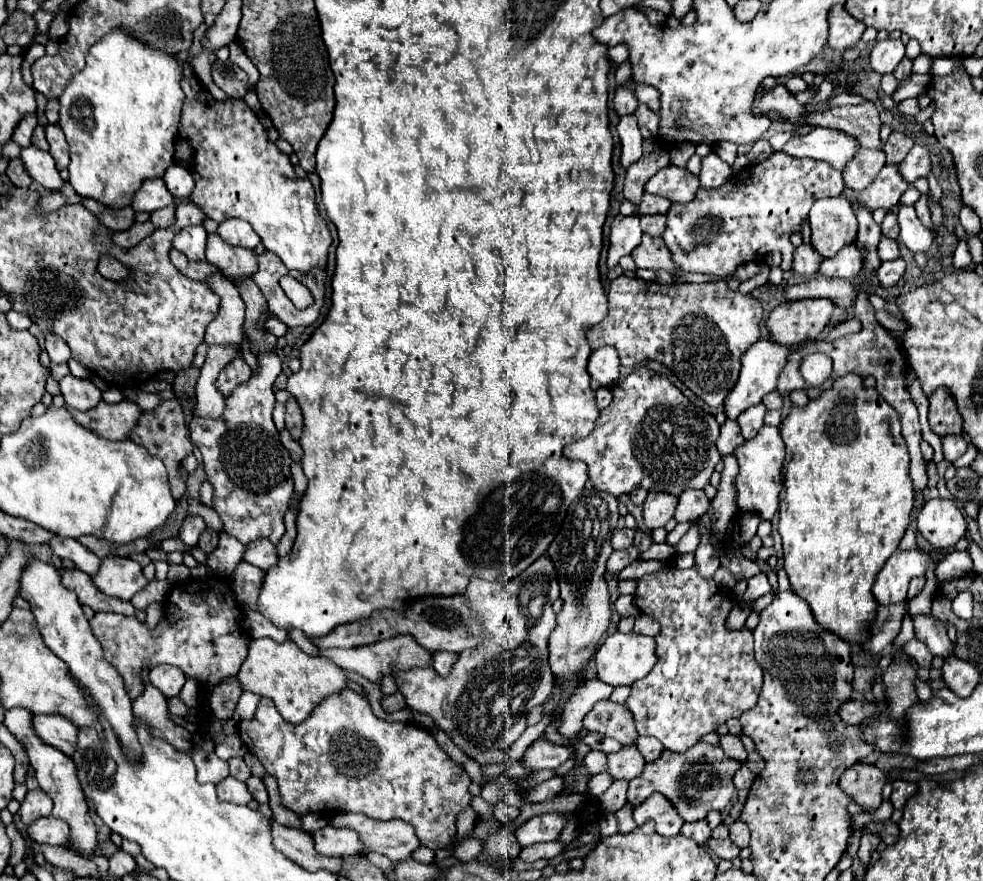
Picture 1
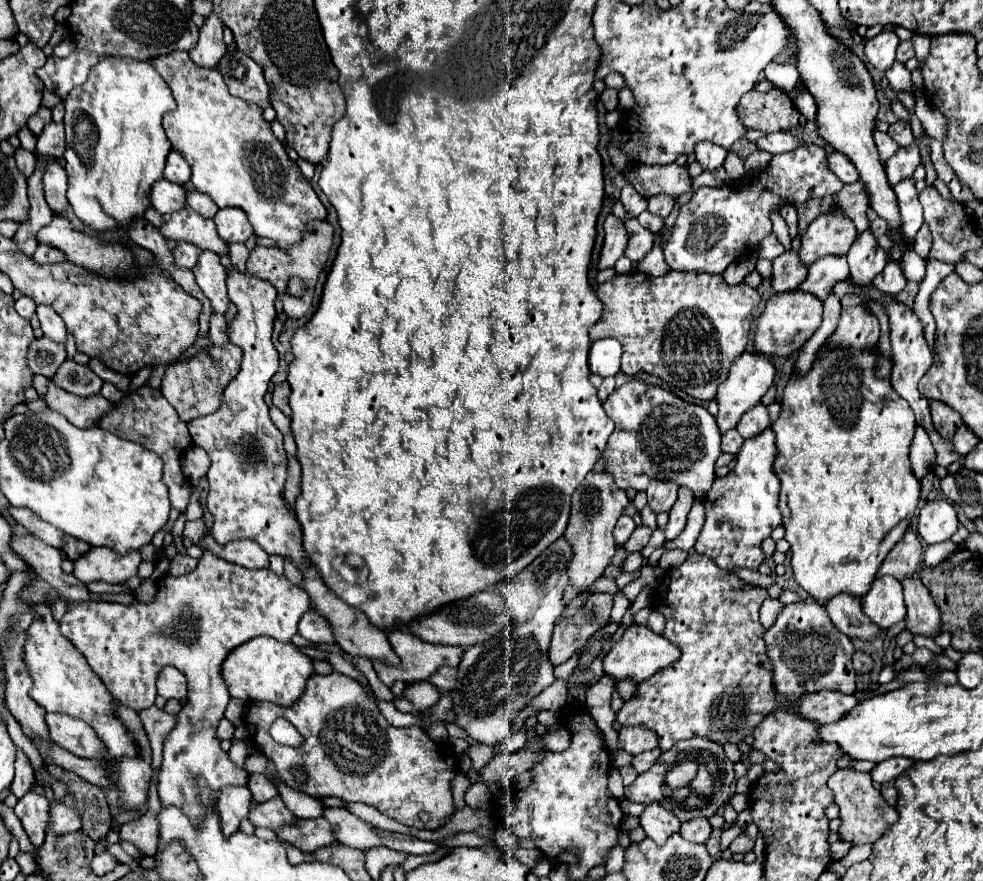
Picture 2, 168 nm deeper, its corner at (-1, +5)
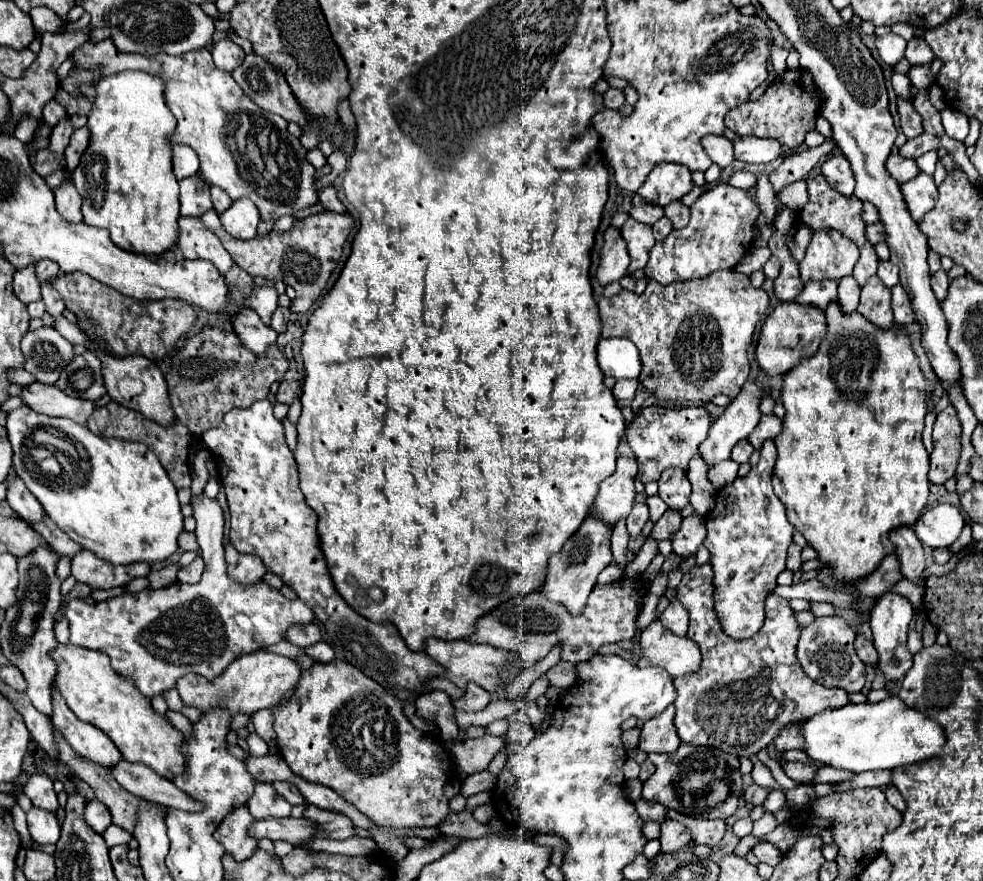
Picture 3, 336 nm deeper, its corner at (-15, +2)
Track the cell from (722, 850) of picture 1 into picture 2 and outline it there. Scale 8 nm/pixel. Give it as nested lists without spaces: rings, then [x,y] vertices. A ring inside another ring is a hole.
[[[743,832],[743,834],[739,834],[739,836],[733,840],[733,844],[729,846],[729,850],[731,850],[733,854],[737,854],[737,852],[739,852],[739,854],[745,854],[745,852],[751,852],[751,850],[753,850],[753,844],[755,844],[755,842]]]

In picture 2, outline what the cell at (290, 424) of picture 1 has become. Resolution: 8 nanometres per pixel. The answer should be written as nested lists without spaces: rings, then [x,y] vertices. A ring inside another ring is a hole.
[[[281,382],[281,384],[275,384],[275,390],[273,390],[273,404],[285,414],[285,416],[291,416],[291,408],[289,408],[289,394],[291,394],[291,388],[287,382]]]

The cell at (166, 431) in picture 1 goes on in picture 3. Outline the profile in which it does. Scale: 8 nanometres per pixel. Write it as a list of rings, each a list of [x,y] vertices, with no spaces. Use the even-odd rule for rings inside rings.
[[[111,401],[105,407],[97,407],[91,415],[91,419],[87,421],[87,429],[91,429],[95,435],[107,435],[107,437],[119,437],[119,439],[127,439],[127,441],[139,441],[147,447],[151,447],[151,451],[155,451],[155,455],[159,457],[159,461],[163,463],[165,471],[169,473],[169,479],[175,483],[177,489],[189,489],[191,487],[191,471],[189,471],[189,457],[191,457],[191,443],[193,443],[193,435],[187,429],[187,425],[183,425],[179,419],[175,419],[175,423],[171,423],[169,427],[159,425],[147,417],[143,417],[143,413],[127,409],[123,405],[119,405],[117,401]]]

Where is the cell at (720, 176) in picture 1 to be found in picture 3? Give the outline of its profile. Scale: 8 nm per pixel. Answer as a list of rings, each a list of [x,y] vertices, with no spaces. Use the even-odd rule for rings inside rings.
[[[707,135],[707,137],[703,137],[703,149],[711,157],[711,161],[717,163],[721,169],[731,165],[731,161],[735,159],[733,143],[729,139],[725,139],[723,135]]]

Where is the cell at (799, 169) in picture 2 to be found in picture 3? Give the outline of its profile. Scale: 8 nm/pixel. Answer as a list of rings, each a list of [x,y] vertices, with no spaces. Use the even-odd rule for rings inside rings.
[[[729,183],[711,185],[691,205],[689,225],[685,229],[671,231],[671,235],[655,243],[651,249],[651,259],[645,267],[645,275],[659,283],[673,283],[707,277],[719,269],[733,269],[753,245],[751,239],[755,237],[757,217],[759,209],[755,203],[751,203],[747,191],[731,187]]]

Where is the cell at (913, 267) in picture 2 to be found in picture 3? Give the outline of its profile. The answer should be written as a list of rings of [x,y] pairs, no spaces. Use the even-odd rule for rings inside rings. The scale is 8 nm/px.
[[[939,269],[937,273],[931,275],[931,287],[933,287],[935,297],[939,301],[943,301],[945,295],[947,295],[947,289],[949,289],[949,277],[947,277],[947,273],[943,269]]]

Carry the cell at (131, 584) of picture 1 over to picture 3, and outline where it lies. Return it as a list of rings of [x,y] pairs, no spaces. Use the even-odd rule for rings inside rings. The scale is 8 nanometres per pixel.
[[[81,551],[73,559],[73,577],[81,583],[91,585],[93,589],[111,589],[127,585],[135,577],[149,575],[149,563],[131,563],[131,565],[113,565],[95,557],[91,551]]]

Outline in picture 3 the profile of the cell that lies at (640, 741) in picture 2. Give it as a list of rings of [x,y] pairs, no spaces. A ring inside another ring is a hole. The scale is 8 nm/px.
[[[667,707],[661,715],[655,719],[645,721],[641,729],[641,739],[639,739],[639,749],[645,753],[673,753],[679,747],[679,737],[673,725],[673,715],[675,707]]]

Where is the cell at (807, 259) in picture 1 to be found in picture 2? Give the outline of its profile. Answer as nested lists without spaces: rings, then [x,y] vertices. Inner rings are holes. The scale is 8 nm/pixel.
[[[785,252],[773,260],[773,276],[771,286],[775,292],[791,292],[797,290],[799,284],[807,276],[807,266],[801,264],[797,252]]]

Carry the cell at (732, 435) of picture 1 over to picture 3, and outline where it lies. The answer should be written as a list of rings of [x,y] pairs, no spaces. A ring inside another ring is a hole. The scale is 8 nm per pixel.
[[[743,439],[743,441],[739,441],[739,443],[733,447],[731,459],[733,459],[733,461],[737,461],[737,463],[747,463],[753,451],[755,451],[755,449],[753,449],[753,445],[751,445],[747,439]]]

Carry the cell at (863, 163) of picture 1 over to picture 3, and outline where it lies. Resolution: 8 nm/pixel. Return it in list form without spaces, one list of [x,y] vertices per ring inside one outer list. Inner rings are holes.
[[[835,153],[821,167],[827,183],[835,187],[841,195],[851,195],[855,189],[855,175],[851,171],[851,163],[843,153]]]

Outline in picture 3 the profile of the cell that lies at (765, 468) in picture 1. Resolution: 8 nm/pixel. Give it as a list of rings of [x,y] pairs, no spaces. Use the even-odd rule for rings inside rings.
[[[767,439],[761,447],[759,463],[745,477],[737,477],[727,489],[719,491],[715,507],[705,517],[707,537],[703,545],[711,553],[715,571],[715,611],[723,631],[733,639],[747,639],[763,625],[763,599],[775,589],[775,579],[785,569],[787,547],[795,531],[787,521],[785,505],[771,487],[775,461],[777,447]]]

